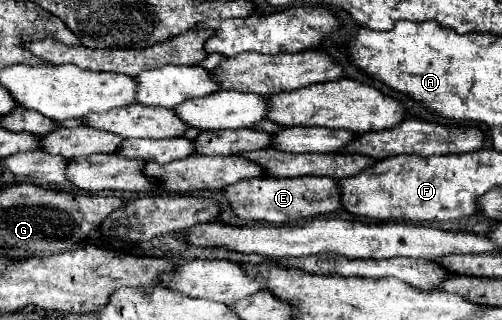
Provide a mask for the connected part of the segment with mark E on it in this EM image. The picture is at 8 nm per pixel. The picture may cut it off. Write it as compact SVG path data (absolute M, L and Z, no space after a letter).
M300 176L300 178L254 178L240 180L220 190L234 214L244 222L286 224L302 218L314 218L340 210L340 190L334 178L328 176Z

